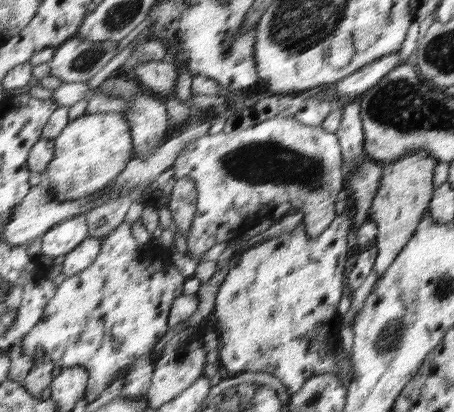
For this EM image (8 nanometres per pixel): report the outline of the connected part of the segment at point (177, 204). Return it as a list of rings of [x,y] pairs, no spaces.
[[[192,177],[179,180],[174,187],[168,207],[172,211],[174,225],[179,228],[183,236],[189,235],[192,231],[197,195],[196,184]]]

